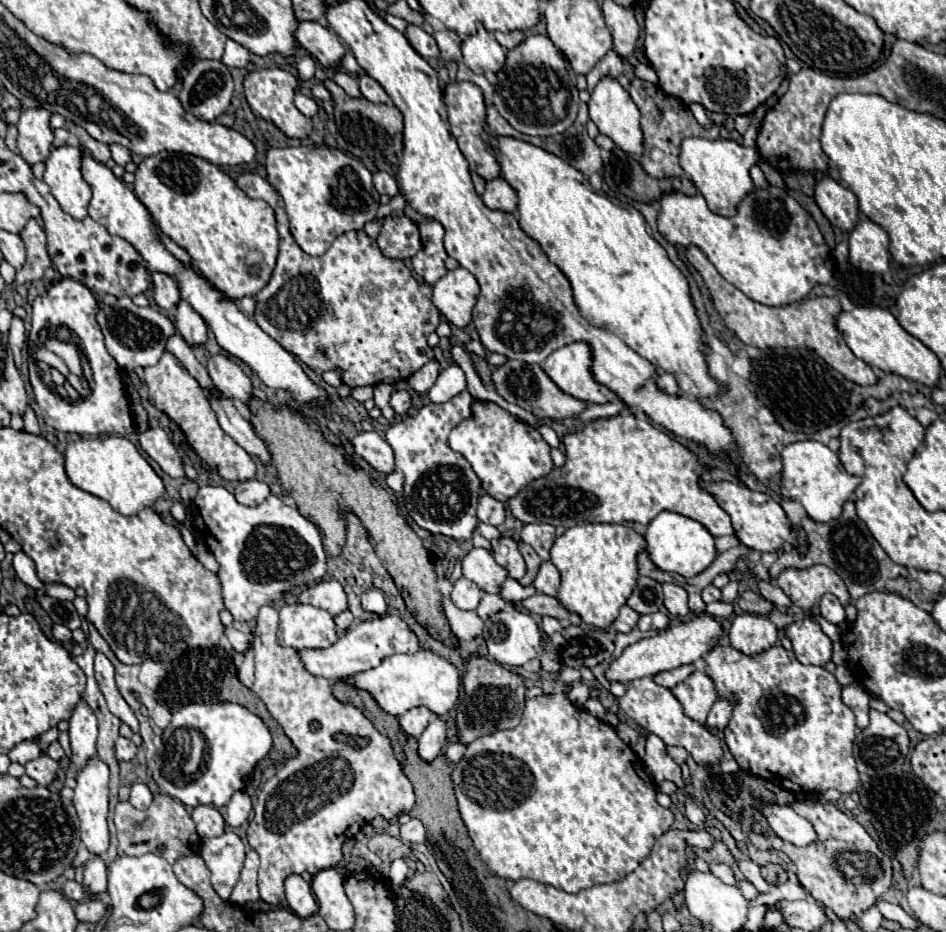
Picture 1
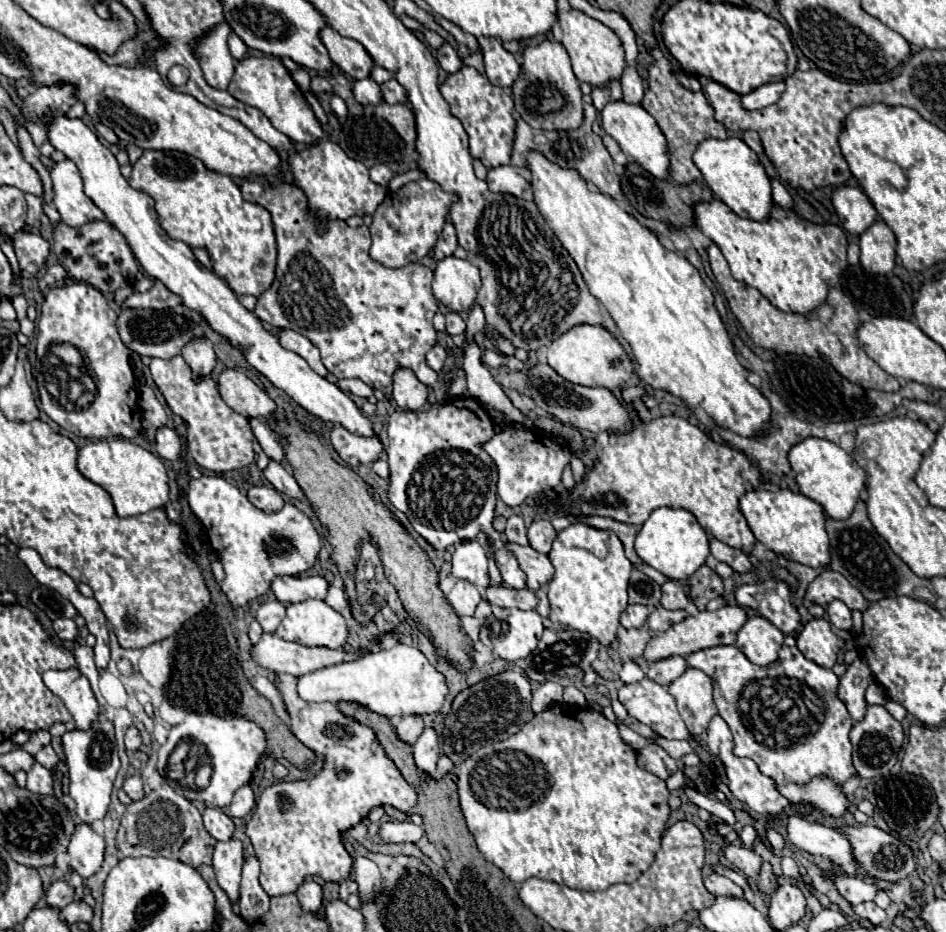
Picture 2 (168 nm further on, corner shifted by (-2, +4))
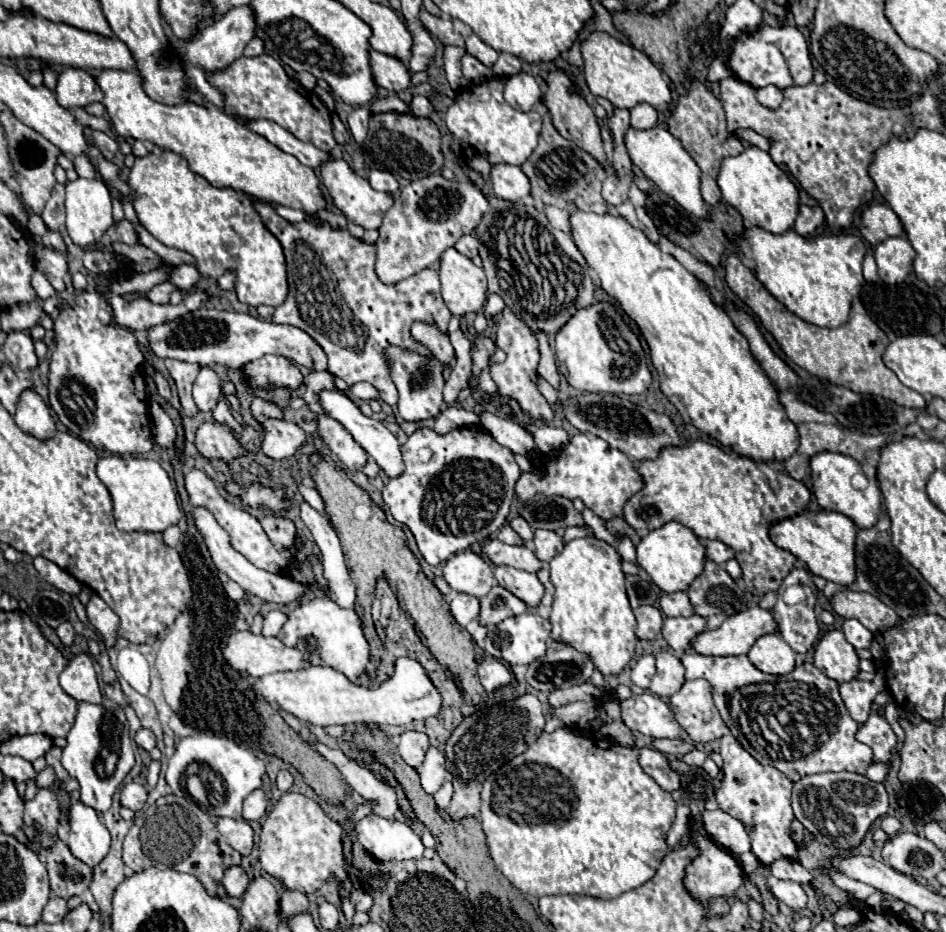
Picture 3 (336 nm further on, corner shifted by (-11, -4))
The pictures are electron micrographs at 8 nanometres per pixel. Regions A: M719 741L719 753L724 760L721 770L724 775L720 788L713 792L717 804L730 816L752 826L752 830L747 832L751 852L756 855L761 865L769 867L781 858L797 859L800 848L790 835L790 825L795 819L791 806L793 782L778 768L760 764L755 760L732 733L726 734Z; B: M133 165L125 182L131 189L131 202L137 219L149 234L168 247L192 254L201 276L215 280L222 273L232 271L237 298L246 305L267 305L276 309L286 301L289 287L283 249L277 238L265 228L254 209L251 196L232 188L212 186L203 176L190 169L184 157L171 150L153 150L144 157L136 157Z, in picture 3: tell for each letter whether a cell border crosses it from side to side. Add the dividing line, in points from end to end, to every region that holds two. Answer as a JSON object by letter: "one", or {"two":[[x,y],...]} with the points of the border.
{"A":"one","B":"one"}

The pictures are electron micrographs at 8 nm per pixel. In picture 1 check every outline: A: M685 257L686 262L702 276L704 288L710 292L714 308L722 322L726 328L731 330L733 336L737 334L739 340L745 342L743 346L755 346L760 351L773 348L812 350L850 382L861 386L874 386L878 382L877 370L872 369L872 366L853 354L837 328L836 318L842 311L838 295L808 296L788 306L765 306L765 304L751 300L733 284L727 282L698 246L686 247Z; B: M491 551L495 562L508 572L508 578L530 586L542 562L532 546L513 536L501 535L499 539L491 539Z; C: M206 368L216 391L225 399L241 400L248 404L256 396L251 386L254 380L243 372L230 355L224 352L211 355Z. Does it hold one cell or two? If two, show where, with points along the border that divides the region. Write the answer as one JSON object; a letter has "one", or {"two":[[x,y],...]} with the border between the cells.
{"A":"one","B":{"two":[[518,540],[518,551],[525,565],[525,572],[520,581]]},"C":"one"}

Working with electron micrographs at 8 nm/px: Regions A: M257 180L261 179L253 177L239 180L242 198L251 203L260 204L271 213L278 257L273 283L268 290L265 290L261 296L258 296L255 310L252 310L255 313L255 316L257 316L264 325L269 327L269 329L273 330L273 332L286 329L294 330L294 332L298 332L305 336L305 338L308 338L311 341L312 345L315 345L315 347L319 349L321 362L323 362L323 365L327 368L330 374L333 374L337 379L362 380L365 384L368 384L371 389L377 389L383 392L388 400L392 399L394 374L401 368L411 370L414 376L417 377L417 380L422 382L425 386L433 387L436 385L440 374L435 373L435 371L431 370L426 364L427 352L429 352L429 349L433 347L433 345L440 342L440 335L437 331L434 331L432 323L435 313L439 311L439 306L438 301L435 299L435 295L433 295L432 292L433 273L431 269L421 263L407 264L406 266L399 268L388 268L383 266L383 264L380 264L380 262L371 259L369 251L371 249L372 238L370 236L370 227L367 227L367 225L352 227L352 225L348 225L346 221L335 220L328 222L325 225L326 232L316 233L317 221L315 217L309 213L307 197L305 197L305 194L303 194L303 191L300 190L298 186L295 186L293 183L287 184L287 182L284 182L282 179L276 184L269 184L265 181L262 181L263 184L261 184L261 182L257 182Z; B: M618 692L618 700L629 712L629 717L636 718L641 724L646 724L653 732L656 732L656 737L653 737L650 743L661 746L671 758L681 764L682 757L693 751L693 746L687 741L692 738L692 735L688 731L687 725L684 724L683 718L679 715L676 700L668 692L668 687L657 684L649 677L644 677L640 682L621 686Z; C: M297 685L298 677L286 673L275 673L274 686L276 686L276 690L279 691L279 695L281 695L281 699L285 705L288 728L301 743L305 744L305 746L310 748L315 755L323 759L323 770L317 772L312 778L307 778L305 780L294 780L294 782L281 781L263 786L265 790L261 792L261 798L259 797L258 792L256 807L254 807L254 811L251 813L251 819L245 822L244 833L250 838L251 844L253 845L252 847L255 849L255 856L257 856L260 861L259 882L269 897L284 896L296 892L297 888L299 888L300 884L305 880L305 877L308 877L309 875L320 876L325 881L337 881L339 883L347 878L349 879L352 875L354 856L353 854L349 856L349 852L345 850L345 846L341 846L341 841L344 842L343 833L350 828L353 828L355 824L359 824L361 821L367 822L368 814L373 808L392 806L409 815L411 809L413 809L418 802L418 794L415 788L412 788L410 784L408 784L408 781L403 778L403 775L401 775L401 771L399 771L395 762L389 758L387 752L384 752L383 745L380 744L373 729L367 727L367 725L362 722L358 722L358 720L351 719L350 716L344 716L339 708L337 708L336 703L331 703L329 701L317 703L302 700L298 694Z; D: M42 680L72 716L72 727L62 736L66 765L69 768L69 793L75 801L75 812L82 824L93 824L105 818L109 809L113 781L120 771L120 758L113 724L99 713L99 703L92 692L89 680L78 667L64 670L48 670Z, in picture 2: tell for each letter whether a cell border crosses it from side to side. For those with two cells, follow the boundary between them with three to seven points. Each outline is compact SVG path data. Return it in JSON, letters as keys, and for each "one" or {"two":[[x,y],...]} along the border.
{"A":"one","B":{"two":[[656,735],[658,734],[666,739],[686,740]]},"C":"one","D":{"two":[[100,715],[89,728],[72,727]]}}

